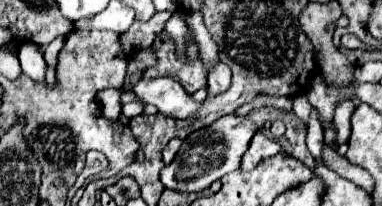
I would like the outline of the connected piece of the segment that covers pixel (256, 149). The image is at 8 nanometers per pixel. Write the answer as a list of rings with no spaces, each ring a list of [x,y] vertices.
[[[256,131],[256,135],[250,141],[248,151],[242,157],[239,169],[241,171],[251,171],[256,167],[258,161],[262,161],[264,157],[272,157],[272,155],[276,155],[280,151],[282,151],[282,147],[274,139],[270,139],[264,133]]]

